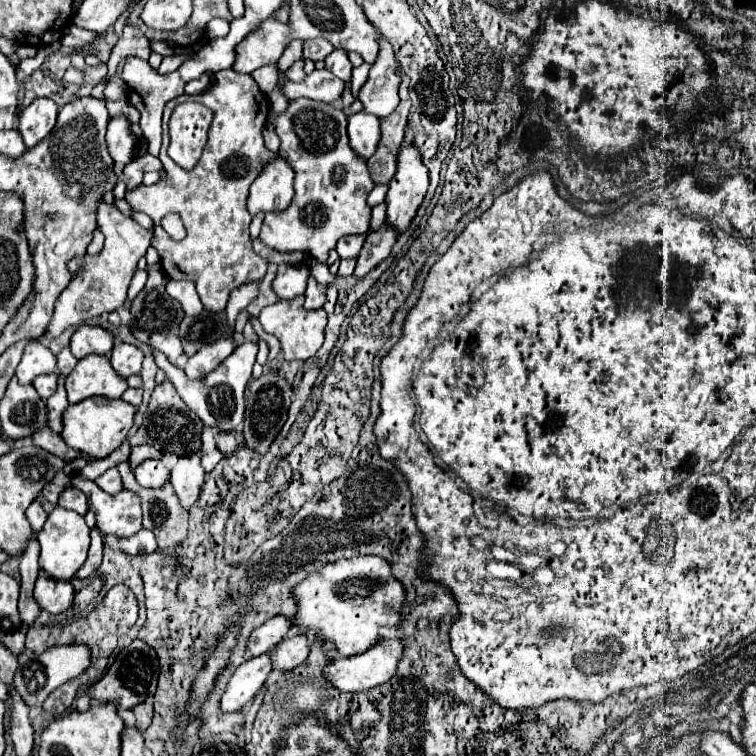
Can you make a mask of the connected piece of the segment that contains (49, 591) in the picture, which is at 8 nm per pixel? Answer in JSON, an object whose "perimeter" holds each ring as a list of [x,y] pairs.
{"perimeter":[[[45,575],[45,577],[39,577],[35,583],[37,603],[53,615],[67,611],[73,603],[73,597],[75,597],[75,589],[69,581]]]}

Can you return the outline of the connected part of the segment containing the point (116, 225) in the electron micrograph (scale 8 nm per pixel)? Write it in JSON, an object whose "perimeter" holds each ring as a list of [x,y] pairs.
{"perimeter":[[[107,203],[99,205],[97,229],[105,235],[105,245],[103,245],[101,253],[75,259],[75,263],[71,265],[73,279],[67,285],[67,289],[59,295],[57,305],[55,305],[55,313],[53,313],[53,319],[47,327],[47,331],[41,337],[37,337],[35,341],[41,341],[47,345],[51,339],[59,337],[69,325],[81,325],[87,319],[99,317],[105,311],[111,313],[125,303],[131,277],[137,269],[137,261],[145,255],[147,247],[151,245],[153,235],[149,231],[145,231],[133,219],[125,217],[117,207],[111,207]]]}

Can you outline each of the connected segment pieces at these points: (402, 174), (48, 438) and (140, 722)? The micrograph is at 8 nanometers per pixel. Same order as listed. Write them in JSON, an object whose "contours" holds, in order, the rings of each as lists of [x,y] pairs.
{"contours":[[[[405,143],[397,165],[397,177],[389,183],[387,193],[387,225],[401,235],[417,215],[423,197],[429,187],[429,171],[421,163],[421,155],[415,145]]],[[[39,429],[39,431],[33,435],[33,443],[39,445],[41,449],[45,449],[45,451],[61,457],[61,459],[65,459],[67,463],[81,457],[81,451],[71,449],[71,447],[63,441],[63,437],[57,435],[57,433],[53,433],[51,429]]],[[[149,699],[147,703],[137,705],[137,707],[133,709],[133,713],[135,713],[135,719],[137,719],[137,729],[139,729],[141,733],[145,733],[145,729],[149,727],[149,723],[151,723],[151,719],[153,719],[153,699]]]]}

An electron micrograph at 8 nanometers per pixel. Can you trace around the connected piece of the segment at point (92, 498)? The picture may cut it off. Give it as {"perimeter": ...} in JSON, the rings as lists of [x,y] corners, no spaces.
{"perimeter":[[[79,475],[71,481],[87,495],[89,509],[97,515],[97,529],[101,537],[115,535],[117,539],[125,539],[143,529],[143,509],[137,493],[123,489],[117,495],[107,495],[95,485],[95,481],[87,481]]]}

